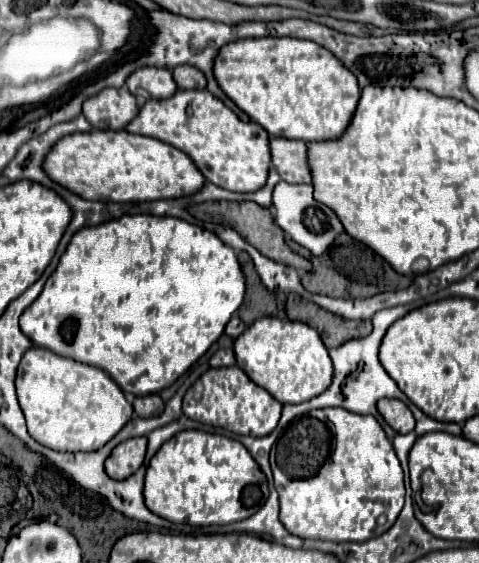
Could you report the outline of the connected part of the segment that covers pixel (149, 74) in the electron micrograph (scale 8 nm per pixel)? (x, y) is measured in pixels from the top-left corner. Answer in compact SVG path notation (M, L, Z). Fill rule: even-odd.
M138 68L126 80L128 90L138 100L152 100L152 98L170 98L178 88L172 80L172 72L166 68Z

